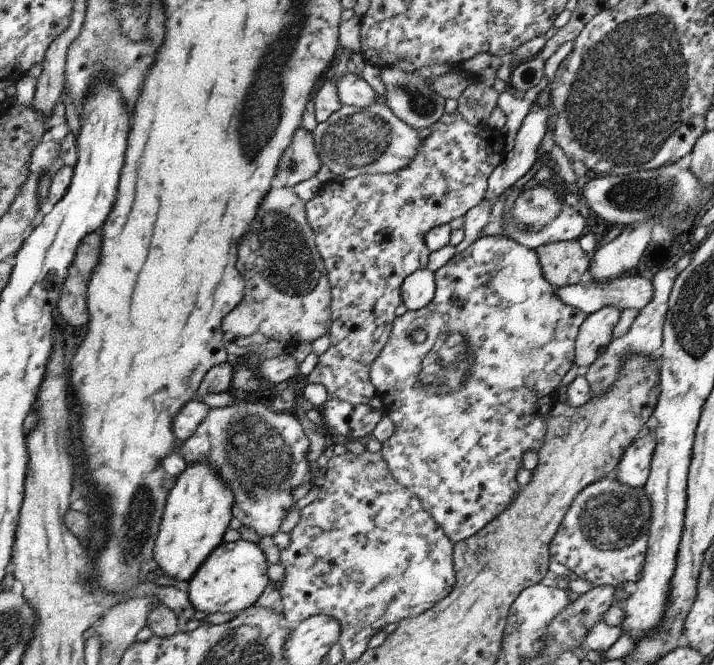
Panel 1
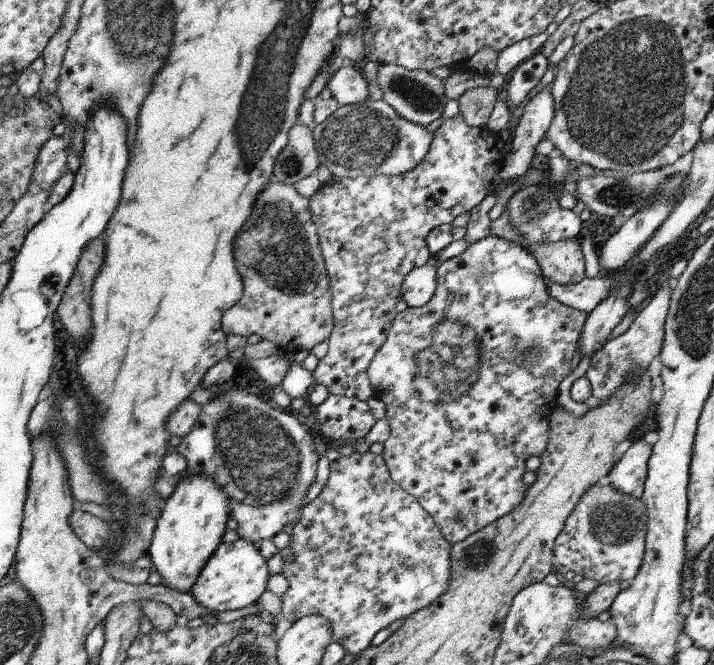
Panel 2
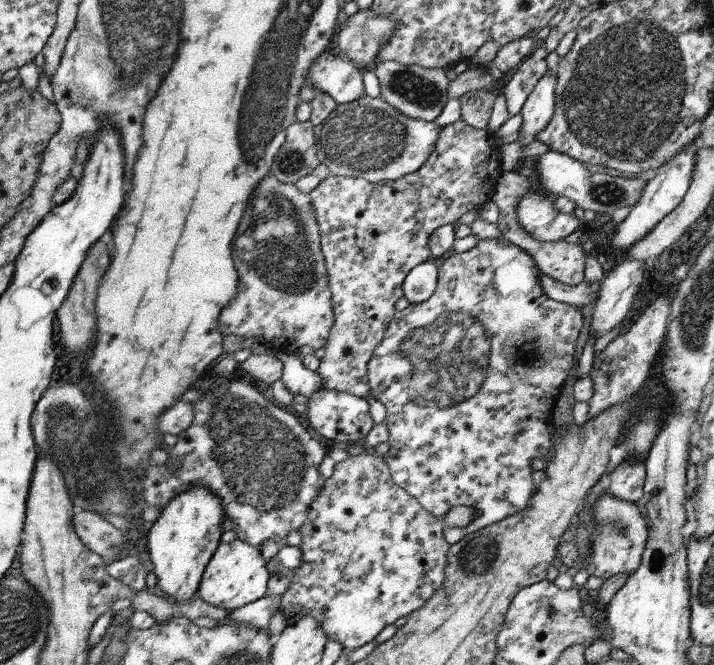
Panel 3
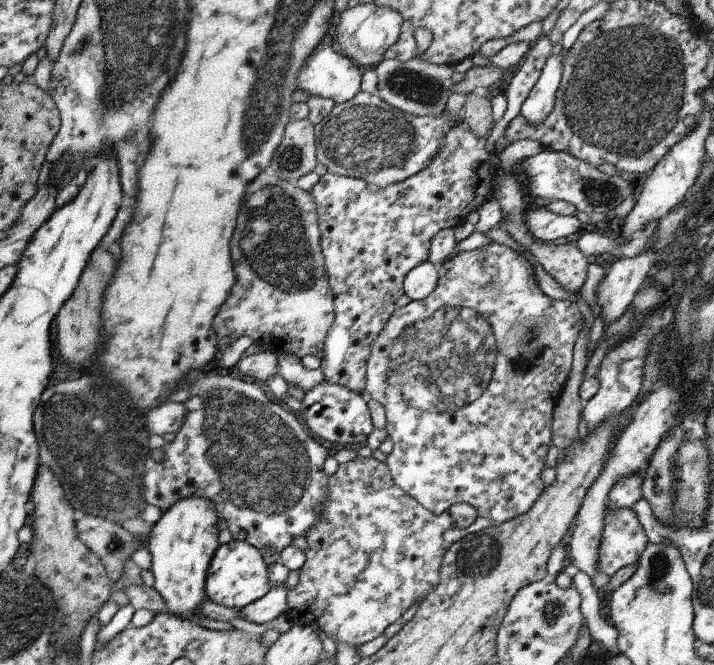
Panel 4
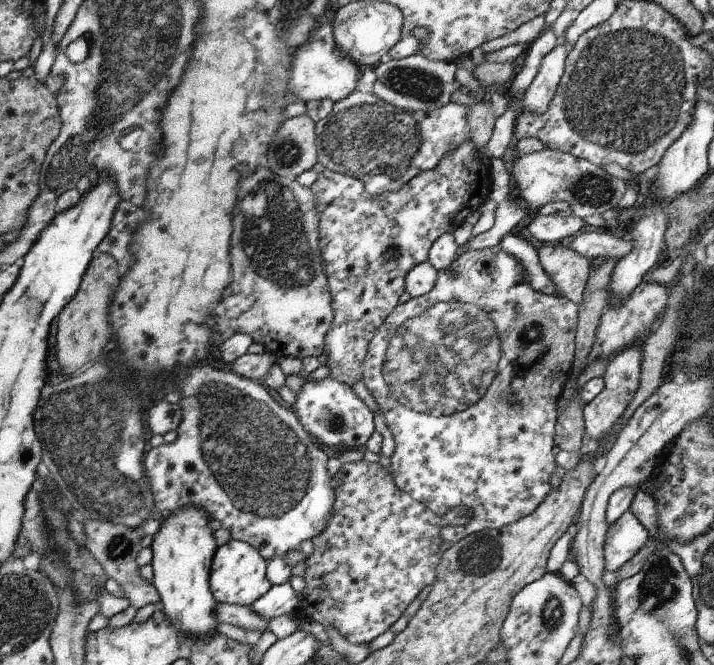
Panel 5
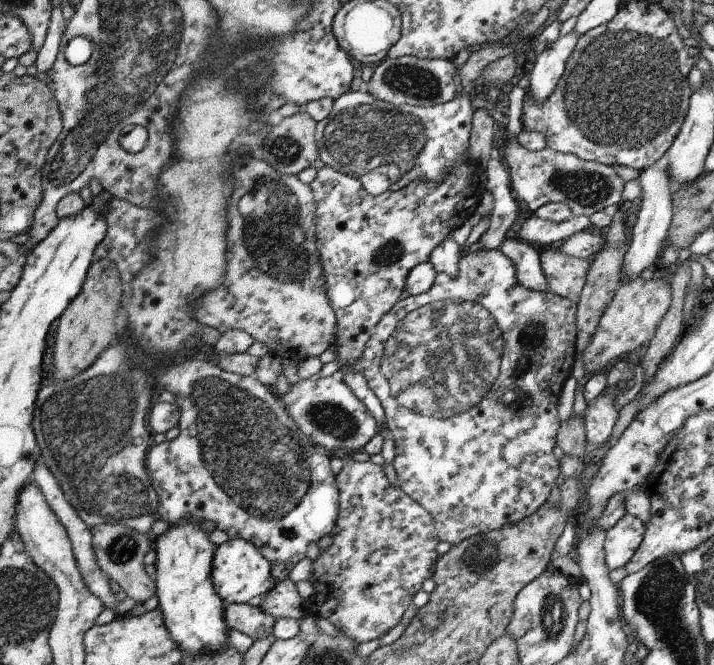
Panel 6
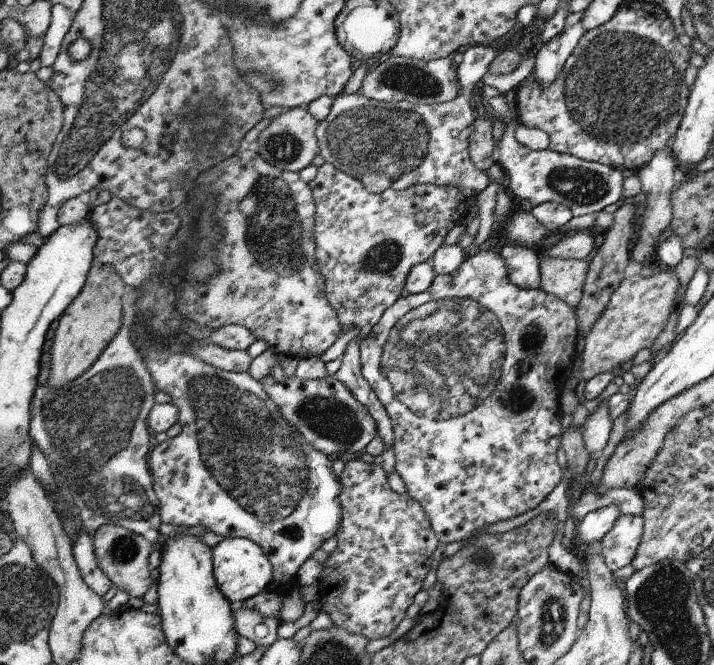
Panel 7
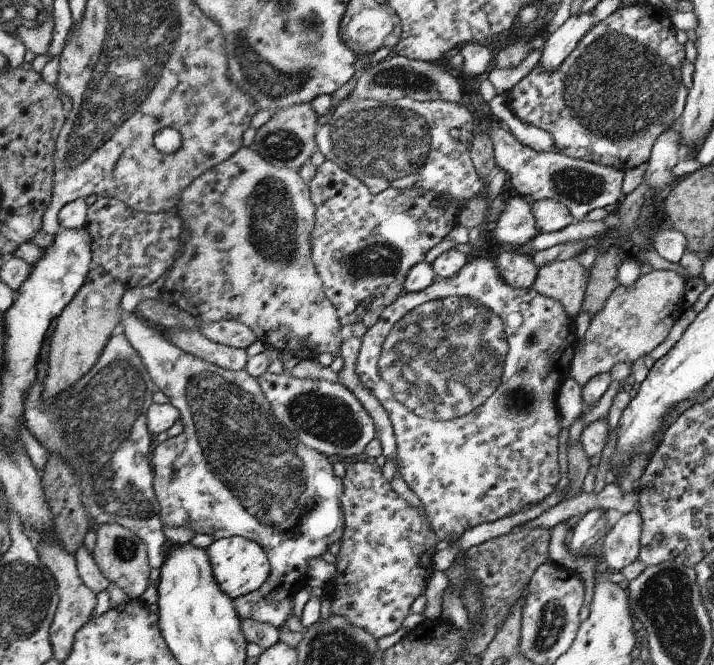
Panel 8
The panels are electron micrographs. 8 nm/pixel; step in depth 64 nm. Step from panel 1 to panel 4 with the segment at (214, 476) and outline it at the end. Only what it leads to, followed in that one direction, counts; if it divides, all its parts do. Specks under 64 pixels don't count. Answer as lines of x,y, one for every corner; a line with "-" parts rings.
188,495
184,499
180,499
177,503
174,503
173,506
162,512
160,519
153,524
151,533
148,535
148,547
147,550
151,556
151,570
155,576
155,585
154,588
160,593
160,596
166,601
166,606
168,612
174,615
180,615
181,617
187,618
189,621
199,625
199,619
203,617
199,616
199,606
202,603
205,603
205,600
208,599
205,591
205,582
206,575
208,575
208,569
210,561
216,552
216,549
219,547
219,532
221,528
221,521
217,513
217,508
214,503
211,503
210,499
204,499
198,495

